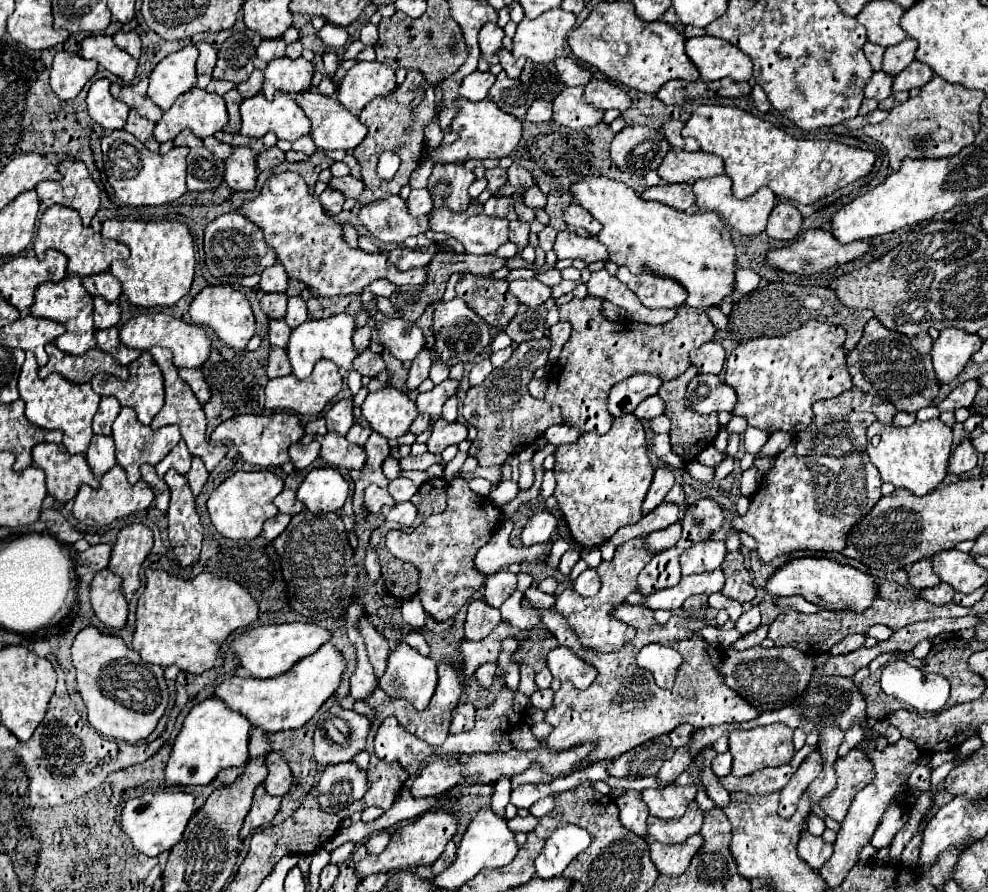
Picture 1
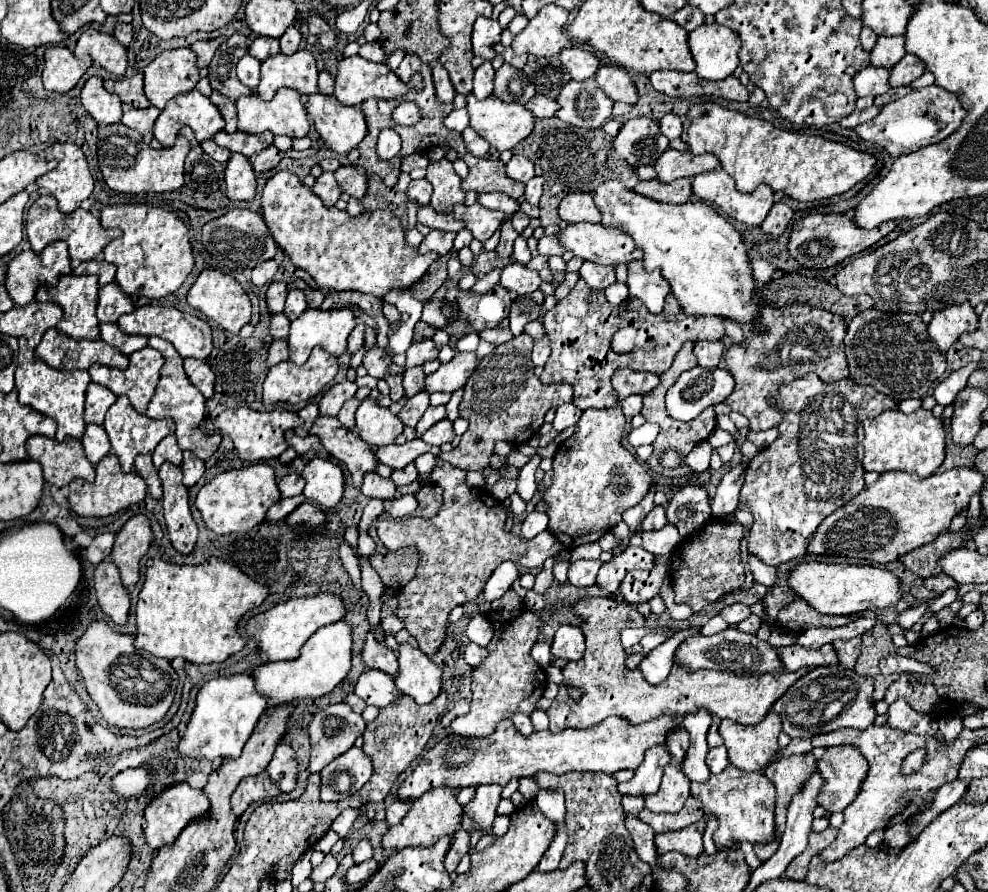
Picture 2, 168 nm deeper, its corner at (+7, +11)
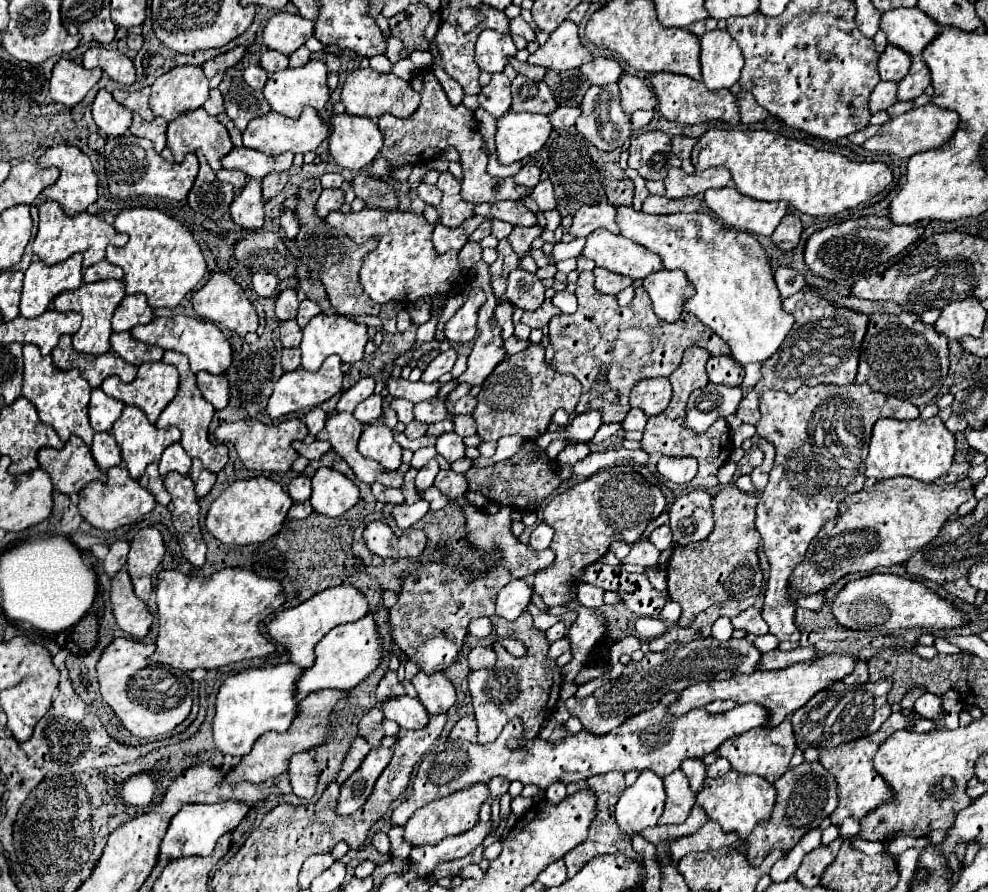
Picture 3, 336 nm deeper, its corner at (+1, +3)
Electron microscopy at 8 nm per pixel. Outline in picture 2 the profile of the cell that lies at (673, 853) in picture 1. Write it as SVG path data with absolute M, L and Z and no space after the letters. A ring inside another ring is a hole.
M699 820L683 830L675 830L675 832L663 832L655 836L655 844L657 844L657 852L665 854L671 850L677 850L685 856L699 856L703 852L703 832L705 832L707 822Z

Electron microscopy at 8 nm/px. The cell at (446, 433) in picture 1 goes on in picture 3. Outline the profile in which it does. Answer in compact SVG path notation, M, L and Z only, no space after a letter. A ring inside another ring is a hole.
M447 432L447 434L441 434L437 438L437 454L441 454L447 462L455 462L455 460L461 460L465 458L465 444L463 444L463 438L455 432Z

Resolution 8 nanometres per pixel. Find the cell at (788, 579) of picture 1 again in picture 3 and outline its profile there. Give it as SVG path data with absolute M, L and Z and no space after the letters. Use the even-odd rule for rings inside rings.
M869 574L849 580L833 598L831 612L835 620L851 630L891 634L901 628L953 628L965 624L965 616L945 598L939 598L917 580L895 574Z

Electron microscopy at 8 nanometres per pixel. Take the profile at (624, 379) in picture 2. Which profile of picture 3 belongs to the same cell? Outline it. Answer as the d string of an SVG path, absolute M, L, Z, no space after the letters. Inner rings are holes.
M655 378L655 380L639 380L633 390L629 404L631 408L641 408L647 416L659 414L667 408L667 402L671 400L671 384L667 378Z

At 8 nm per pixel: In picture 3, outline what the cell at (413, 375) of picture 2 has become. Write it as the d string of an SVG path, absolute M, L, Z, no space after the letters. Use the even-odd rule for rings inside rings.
M435 396L431 400L415 404L415 418L421 422L427 422L427 424L441 422L447 418L447 408L443 406L443 400Z

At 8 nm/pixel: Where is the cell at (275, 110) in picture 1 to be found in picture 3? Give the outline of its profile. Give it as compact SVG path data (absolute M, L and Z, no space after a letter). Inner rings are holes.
M305 106L301 116L295 120L281 116L277 112L269 112L269 114L263 114L259 118L253 118L243 132L243 146L261 150L265 154L281 154L287 150L293 154L297 154L297 152L305 154L309 150L315 150L327 136L329 136L329 128L323 124L319 114L311 106Z

